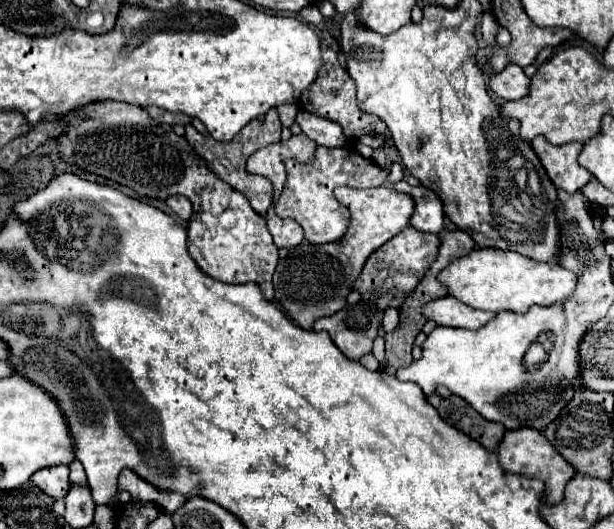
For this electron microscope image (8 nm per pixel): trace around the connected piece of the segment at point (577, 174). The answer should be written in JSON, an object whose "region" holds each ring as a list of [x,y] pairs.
{"region":[[[535,137],[531,141],[533,151],[541,159],[551,183],[557,189],[565,189],[567,193],[579,191],[589,183],[591,173],[577,165],[577,155],[583,149],[583,143],[567,143],[567,145],[551,145],[545,137]]]}

